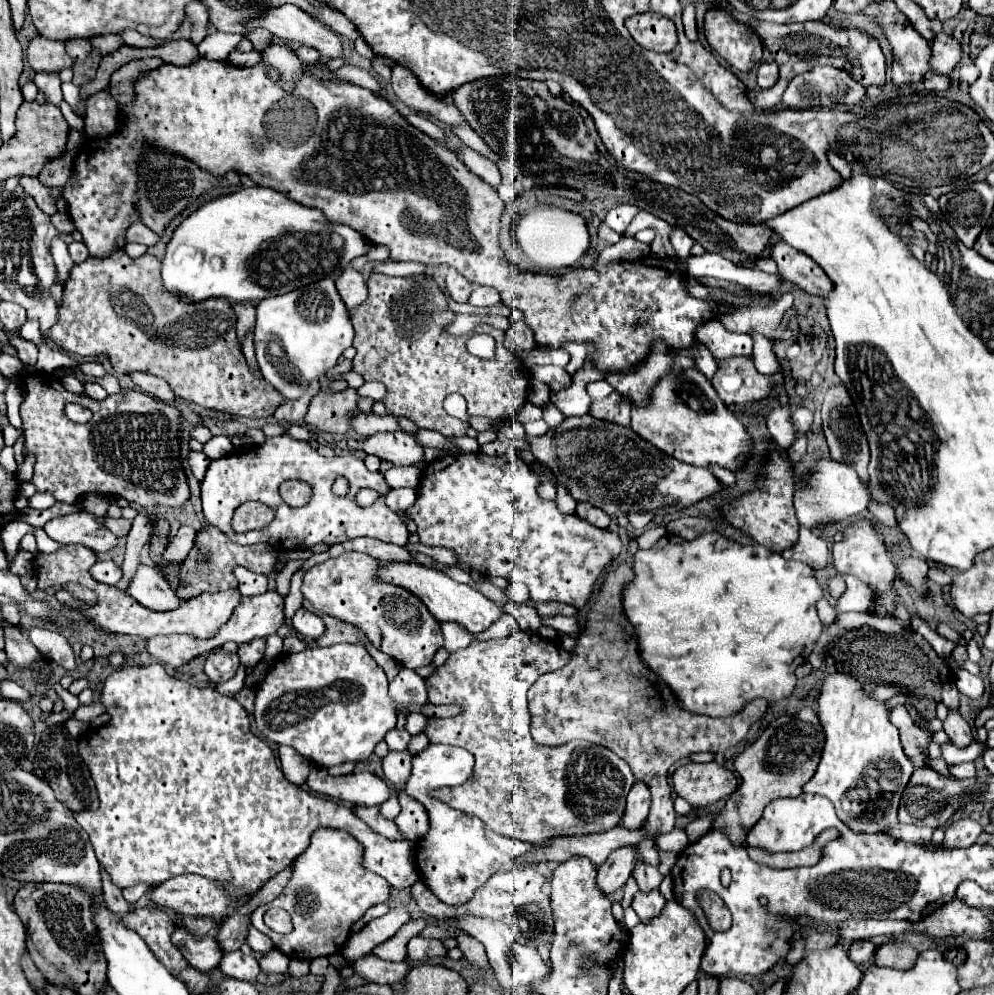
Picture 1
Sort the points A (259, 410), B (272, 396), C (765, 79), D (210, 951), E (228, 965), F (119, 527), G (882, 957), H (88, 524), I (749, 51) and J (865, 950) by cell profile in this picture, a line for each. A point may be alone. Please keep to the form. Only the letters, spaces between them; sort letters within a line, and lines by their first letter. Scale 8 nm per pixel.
A B
C
D
E
F
G
H
I
J

